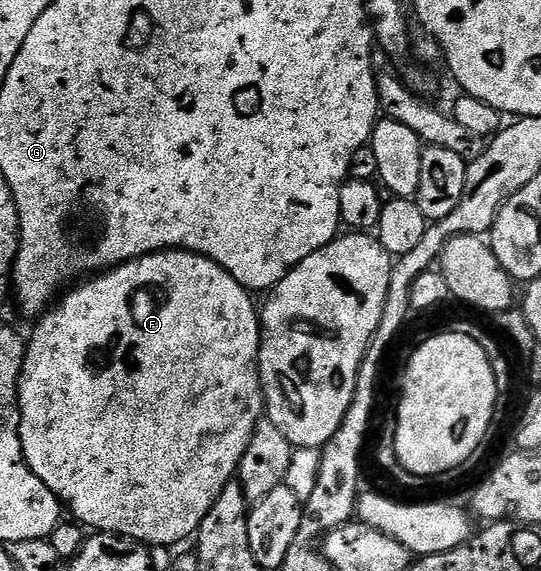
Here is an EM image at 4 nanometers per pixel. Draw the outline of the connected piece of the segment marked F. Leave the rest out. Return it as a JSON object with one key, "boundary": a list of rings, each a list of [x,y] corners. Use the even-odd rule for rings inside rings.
{"boundary":[[[163,250],[137,256],[117,268],[79,283],[70,291],[53,307],[41,313],[34,333],[28,336],[24,366],[18,379],[18,429],[24,458],[32,474],[36,474],[36,478],[40,478],[40,482],[44,482],[44,486],[48,486],[48,490],[52,490],[52,494],[56,494],[69,511],[70,508],[74,511],[73,519],[87,529],[94,528],[90,530],[95,533],[128,536],[147,546],[178,544],[189,536],[191,539],[208,510],[212,510],[212,502],[220,498],[220,490],[235,479],[240,458],[244,458],[244,450],[248,450],[248,442],[264,412],[262,382],[258,379],[260,312],[256,304],[254,308],[255,297],[240,286],[240,282],[236,282],[228,270],[207,256],[181,250]]]}

